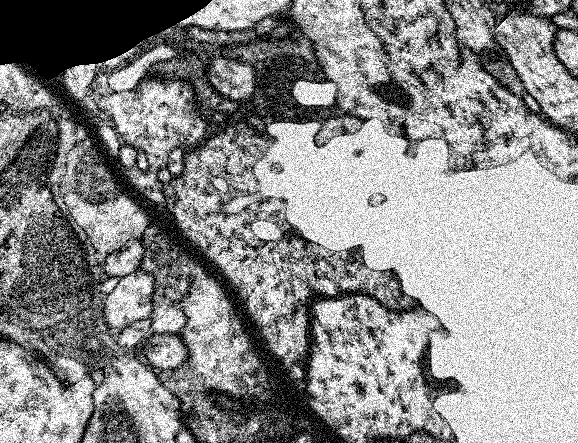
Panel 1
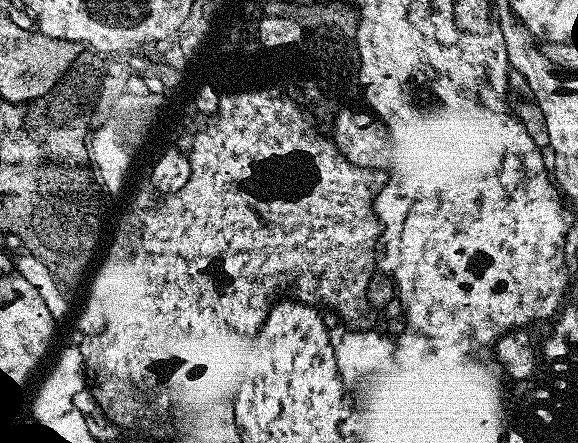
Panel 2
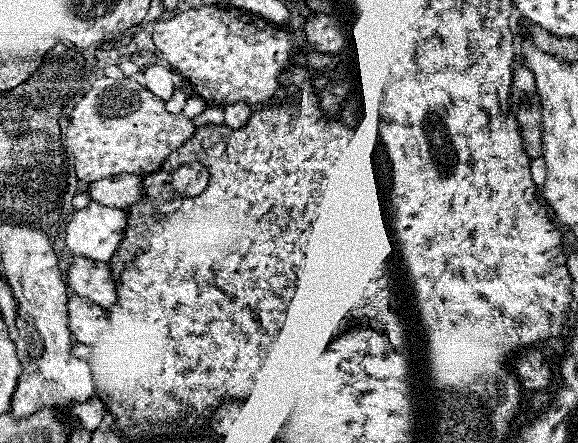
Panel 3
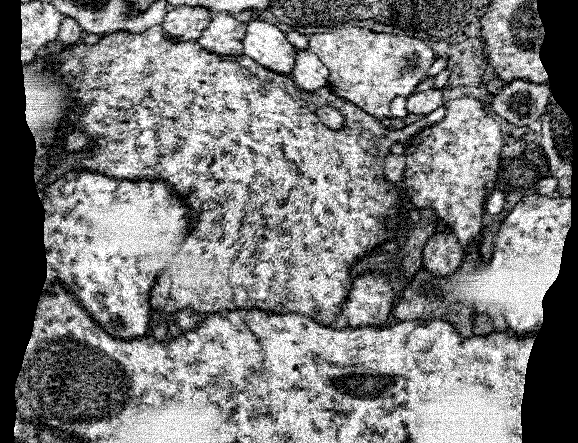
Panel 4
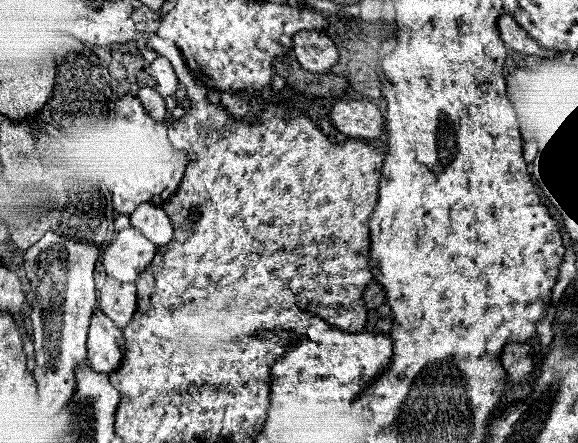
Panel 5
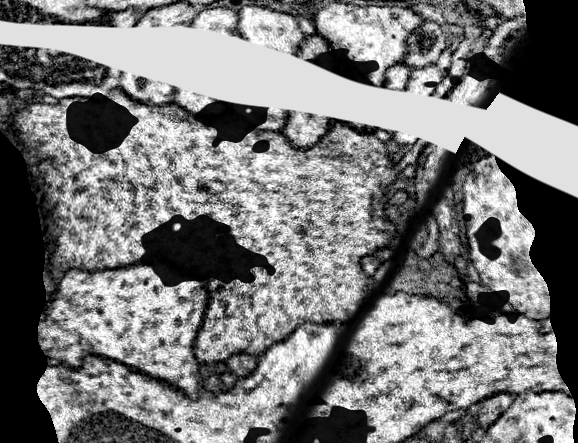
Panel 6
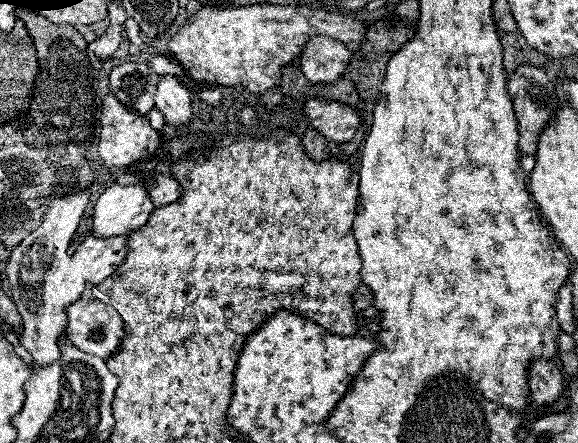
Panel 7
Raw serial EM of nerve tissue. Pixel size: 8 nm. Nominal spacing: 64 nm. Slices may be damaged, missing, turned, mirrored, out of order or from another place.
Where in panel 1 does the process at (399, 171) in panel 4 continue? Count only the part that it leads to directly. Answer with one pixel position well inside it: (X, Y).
(175, 164)

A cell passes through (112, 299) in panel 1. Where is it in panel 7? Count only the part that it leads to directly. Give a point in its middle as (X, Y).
(122, 209)

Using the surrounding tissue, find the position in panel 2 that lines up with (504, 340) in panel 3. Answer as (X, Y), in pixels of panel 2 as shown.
(499, 330)

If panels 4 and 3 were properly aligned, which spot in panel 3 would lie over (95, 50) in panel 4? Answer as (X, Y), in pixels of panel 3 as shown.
(121, 413)

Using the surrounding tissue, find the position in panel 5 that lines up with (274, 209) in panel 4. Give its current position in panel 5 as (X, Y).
(274, 237)

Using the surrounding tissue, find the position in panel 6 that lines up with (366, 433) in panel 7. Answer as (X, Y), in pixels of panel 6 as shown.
(93, 382)

